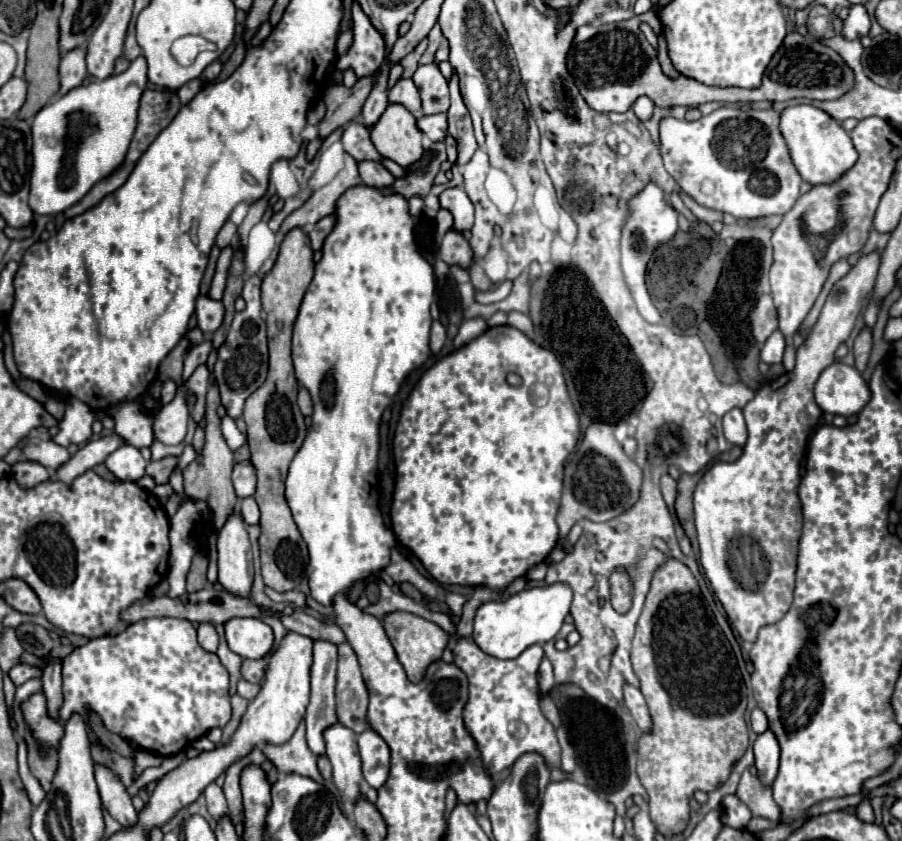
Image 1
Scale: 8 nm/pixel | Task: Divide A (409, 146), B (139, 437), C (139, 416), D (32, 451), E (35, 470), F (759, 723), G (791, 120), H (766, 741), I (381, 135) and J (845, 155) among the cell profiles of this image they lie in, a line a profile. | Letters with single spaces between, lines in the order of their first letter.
A I
B C
D
E
F
G J
H

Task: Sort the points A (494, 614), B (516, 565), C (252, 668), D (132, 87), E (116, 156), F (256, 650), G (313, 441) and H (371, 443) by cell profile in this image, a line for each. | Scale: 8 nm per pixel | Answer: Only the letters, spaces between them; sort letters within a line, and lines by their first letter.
A
B
C
D E
F
G H

